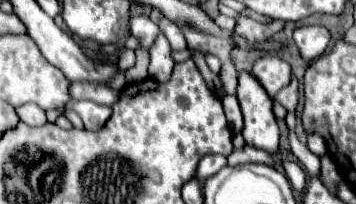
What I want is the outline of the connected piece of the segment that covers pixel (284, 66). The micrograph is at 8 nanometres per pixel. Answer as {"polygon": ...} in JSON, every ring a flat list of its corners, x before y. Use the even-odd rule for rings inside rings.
{"polygon":[[274,55,260,57,254,63,252,73,262,83,262,87,268,91,270,97,274,97,280,89,284,89,284,85,288,85,288,81,292,79,290,65]]}

